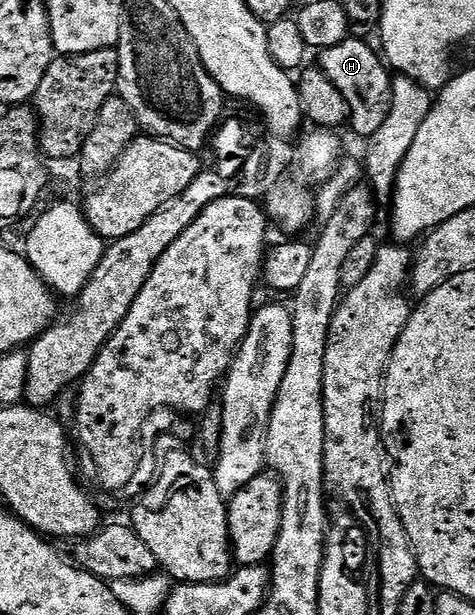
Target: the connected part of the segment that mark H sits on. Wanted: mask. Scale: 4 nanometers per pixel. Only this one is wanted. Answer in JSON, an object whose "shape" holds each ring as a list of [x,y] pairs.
{"shape":[[[350,36],[335,44],[335,48],[320,51],[319,65],[326,81],[337,88],[340,99],[345,103],[351,115],[351,126],[362,140],[368,140],[379,132],[390,110],[392,100],[392,73],[382,55],[369,47],[368,41]]]}

